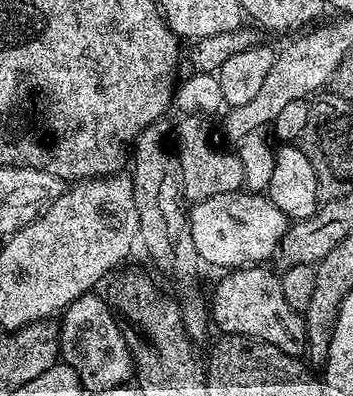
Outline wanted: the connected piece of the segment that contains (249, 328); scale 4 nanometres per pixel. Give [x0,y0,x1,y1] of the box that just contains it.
[212,265,305,357]

